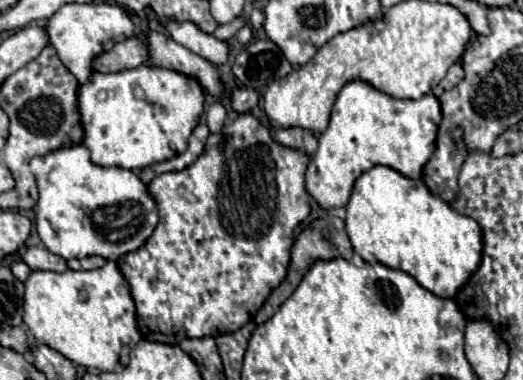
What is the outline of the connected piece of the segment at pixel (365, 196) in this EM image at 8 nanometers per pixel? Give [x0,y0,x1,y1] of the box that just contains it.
[346,166,480,298]

